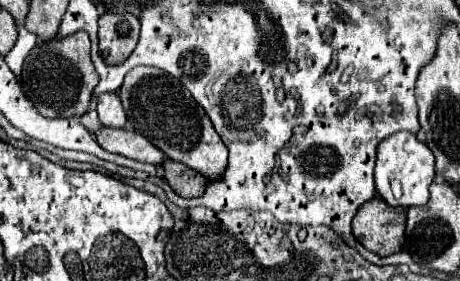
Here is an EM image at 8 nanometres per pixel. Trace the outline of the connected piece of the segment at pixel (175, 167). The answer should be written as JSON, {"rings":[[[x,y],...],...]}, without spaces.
{"rings":[[[169,158],[163,160],[165,180],[175,190],[175,194],[183,198],[197,198],[207,188],[207,178],[191,170],[189,166],[181,166],[179,162],[173,162]]]}

